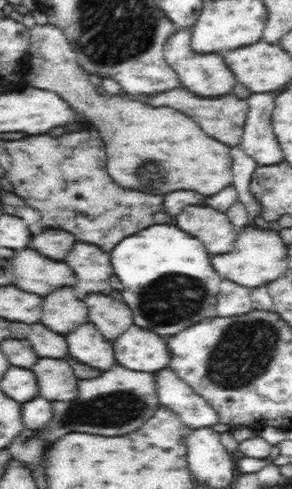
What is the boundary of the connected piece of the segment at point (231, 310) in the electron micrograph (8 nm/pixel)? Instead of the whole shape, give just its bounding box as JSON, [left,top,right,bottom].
[216,280,254,318]

